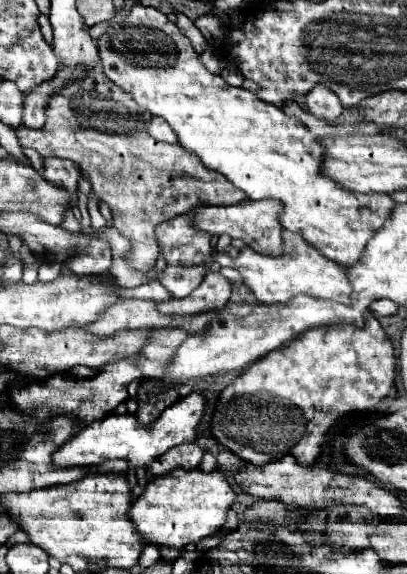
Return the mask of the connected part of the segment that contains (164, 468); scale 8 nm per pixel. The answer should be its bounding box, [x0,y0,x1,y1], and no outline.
[151,444,203,476]

